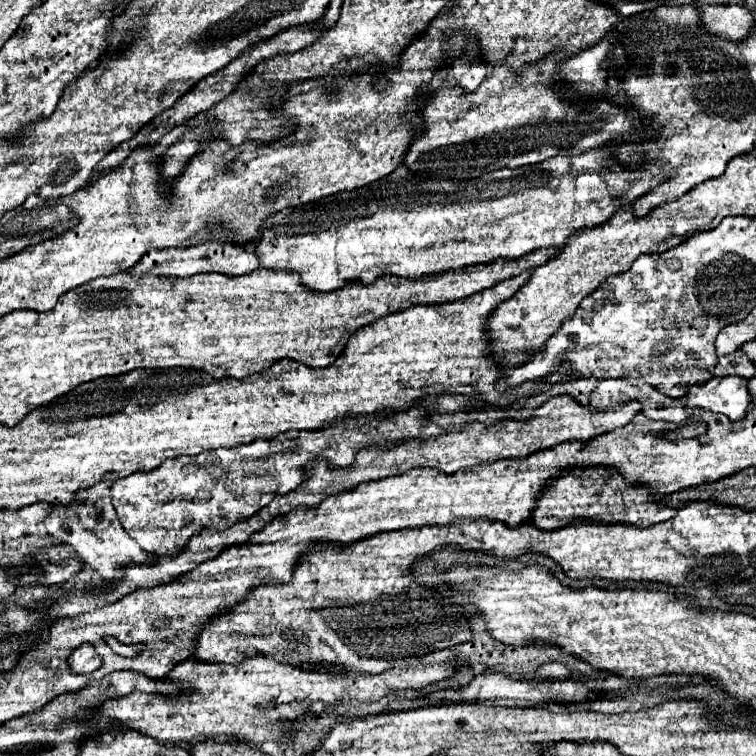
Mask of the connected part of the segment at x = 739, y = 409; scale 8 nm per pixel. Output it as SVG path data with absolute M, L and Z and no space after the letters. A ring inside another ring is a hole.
M712 377L702 385L694 385L686 393L686 409L708 409L712 413L724 413L732 421L744 417L752 397L746 389L748 381L742 377Z

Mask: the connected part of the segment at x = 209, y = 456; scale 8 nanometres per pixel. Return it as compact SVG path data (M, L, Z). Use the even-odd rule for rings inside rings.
M442 397L440 403L434 401L432 405L428 405L428 409L410 409L404 413L396 413L388 417L388 427L382 429L372 429L372 431L360 431L360 429L352 429L350 423L336 423L326 427L324 431L290 431L286 437L276 437L278 441L270 441L270 439L258 439L250 445L240 445L234 449L212 449L208 453L200 453L196 457L178 457L178 459L168 459L164 461L164 465L160 465L160 469L154 469L154 473L136 473L132 477L124 477L124 479L116 479L110 487L110 497L112 497L112 505L118 513L118 519L124 527L124 531L136 541L140 543L140 547L152 555L160 555L160 557L168 557L168 553L180 553L180 549L188 547L188 537L194 537L196 533L200 533L202 529L214 529L214 531L224 531L230 525L234 525L236 521L244 521L248 517L252 517L254 513L258 513L262 507L266 507L272 497L276 495L284 495L292 489L296 489L304 477L306 477L306 469L318 461L324 459L328 461L328 465L332 465L332 469L344 469L350 467L356 459L356 453L362 447L396 447L398 443L416 439L420 435L420 425L426 419L426 415L440 425L440 429L444 429L444 433L450 433L452 429L464 429L464 425L468 425L468 421L480 421L482 425L496 425L496 421L506 421L510 419L504 407L494 407L488 405L486 401L480 399L470 399L470 397Z

